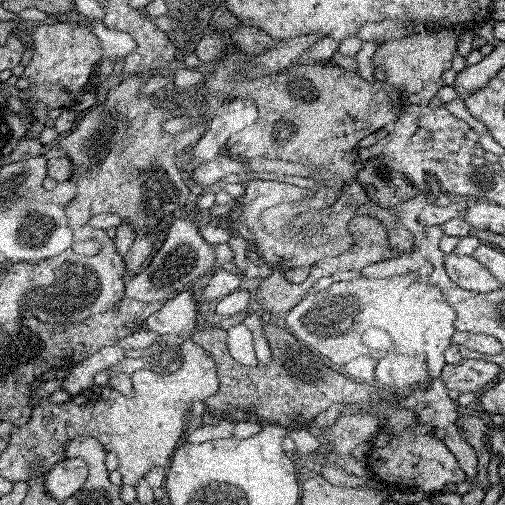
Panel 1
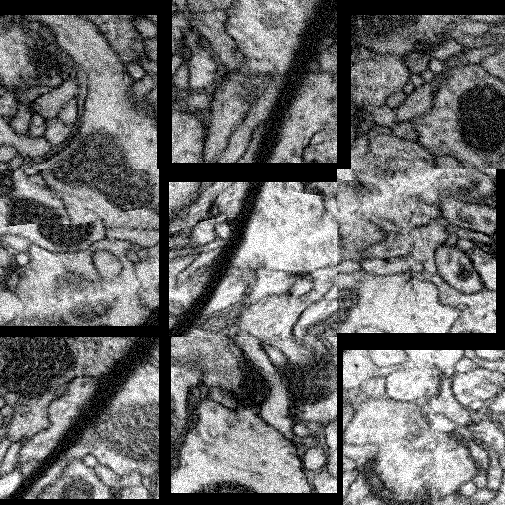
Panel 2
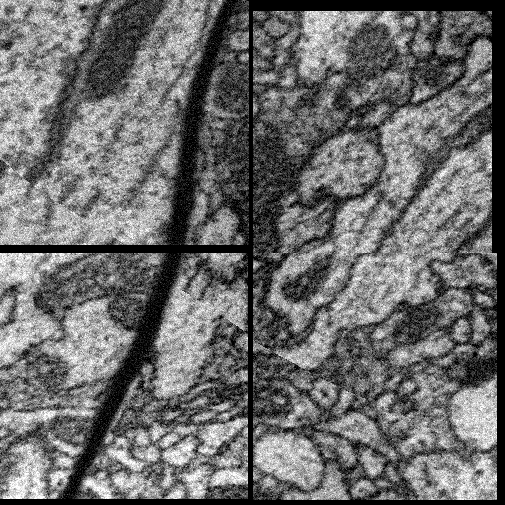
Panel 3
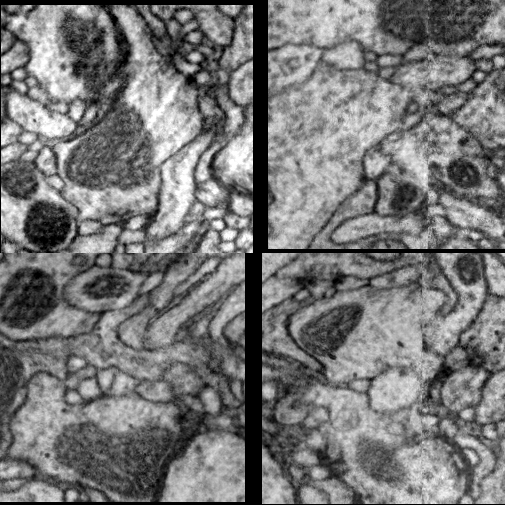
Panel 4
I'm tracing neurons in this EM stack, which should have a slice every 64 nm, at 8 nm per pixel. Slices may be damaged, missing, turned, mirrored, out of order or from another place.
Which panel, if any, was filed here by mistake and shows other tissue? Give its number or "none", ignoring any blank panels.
3

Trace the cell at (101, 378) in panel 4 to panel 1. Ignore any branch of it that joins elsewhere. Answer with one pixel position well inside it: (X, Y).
(121, 383)

